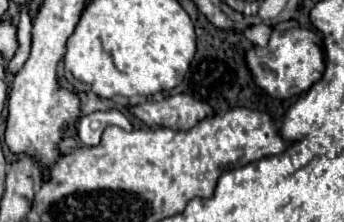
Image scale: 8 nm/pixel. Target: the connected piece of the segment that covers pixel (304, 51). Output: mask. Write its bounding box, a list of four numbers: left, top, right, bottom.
[244,28,324,98]

